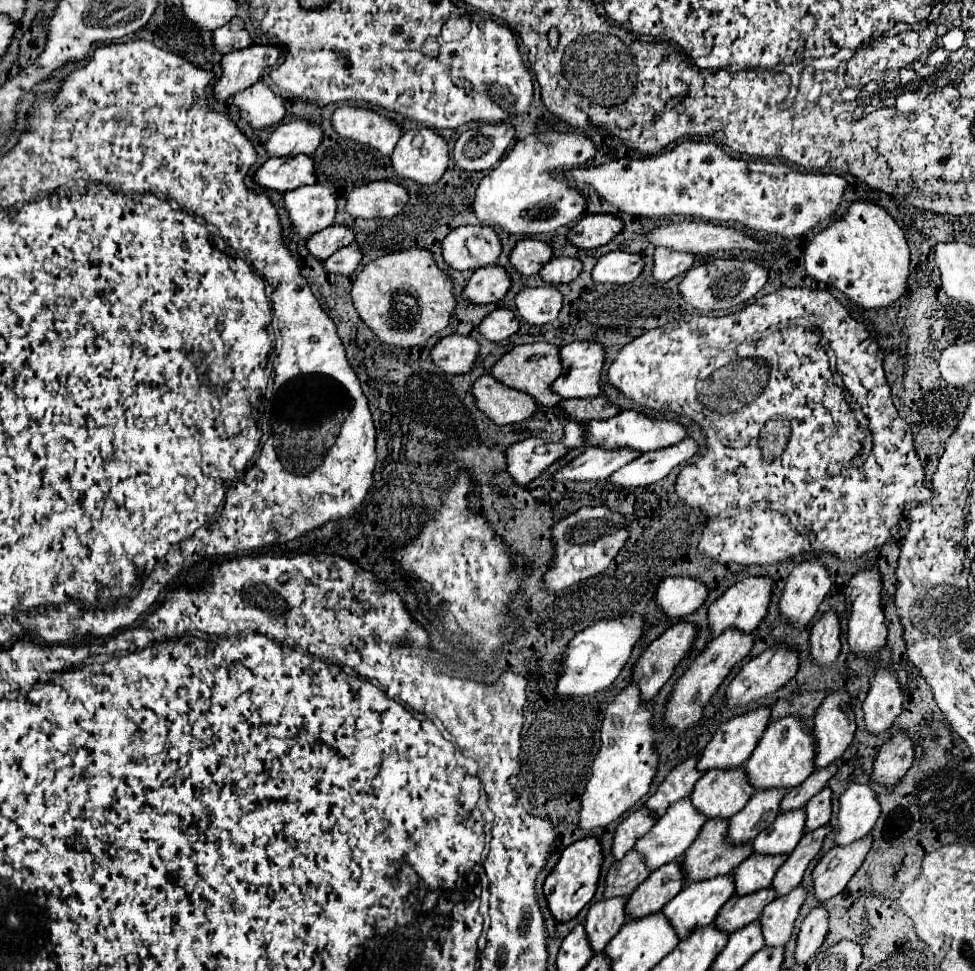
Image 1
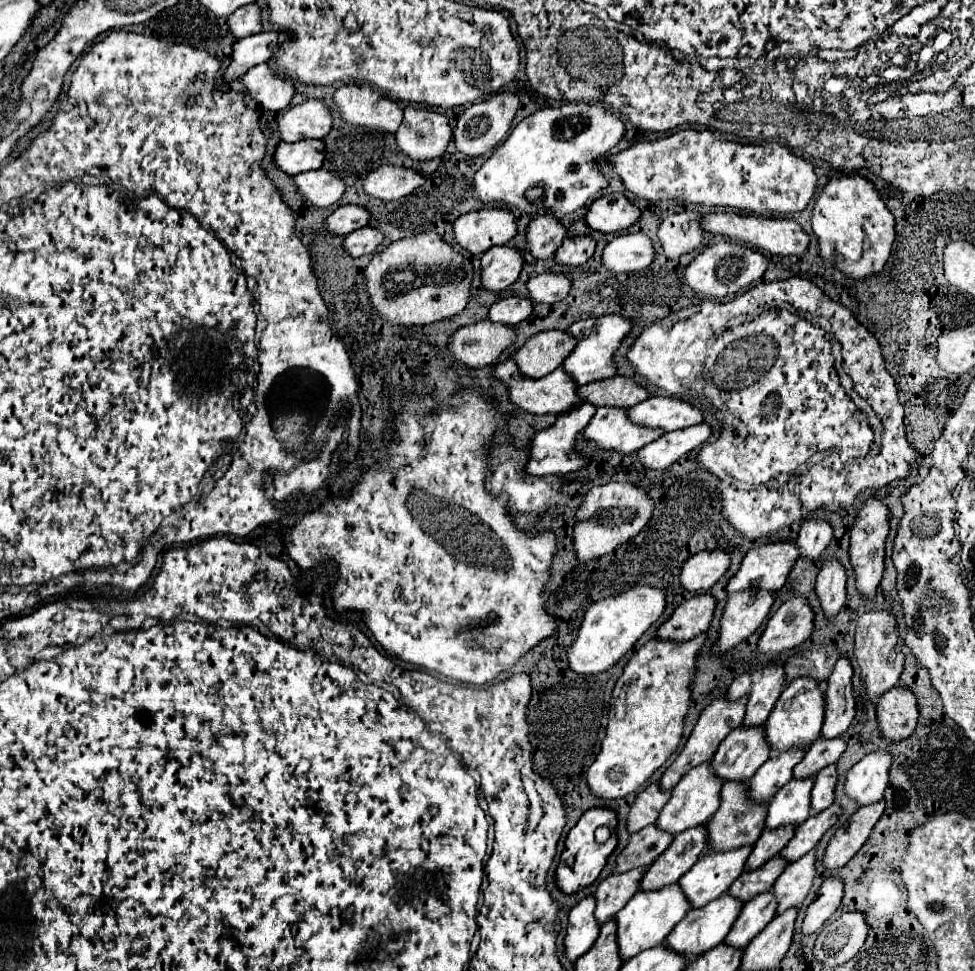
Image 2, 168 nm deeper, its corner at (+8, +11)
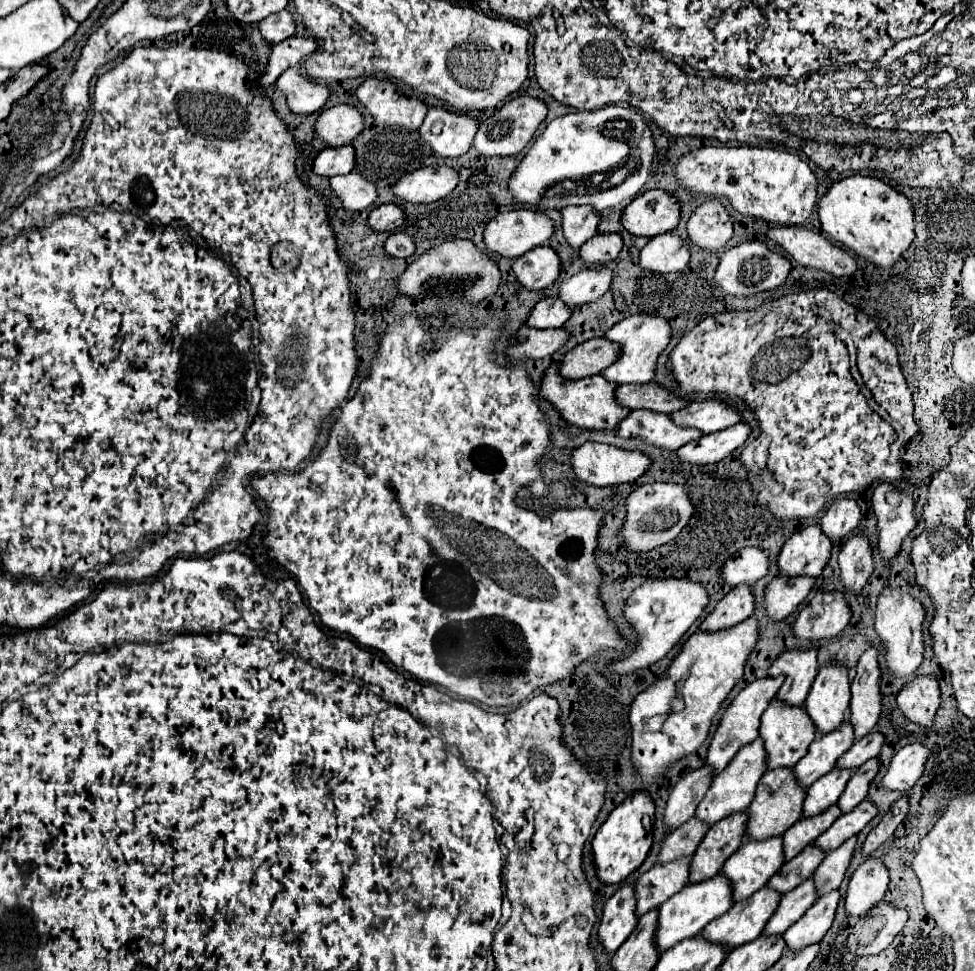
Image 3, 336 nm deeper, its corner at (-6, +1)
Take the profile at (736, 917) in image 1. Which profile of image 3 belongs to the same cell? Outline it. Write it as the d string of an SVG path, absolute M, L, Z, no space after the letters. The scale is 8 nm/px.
M807 846L799 856L783 864L783 868L769 880L769 886L773 890L779 890L781 894L797 888L803 880L807 880L813 874L813 870L823 862L823 858L825 852L819 846Z

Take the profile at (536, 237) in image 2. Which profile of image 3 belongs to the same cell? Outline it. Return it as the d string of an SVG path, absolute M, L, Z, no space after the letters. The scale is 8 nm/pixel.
M565 206L563 208L563 234L565 240L579 248L597 232L601 216L593 206Z

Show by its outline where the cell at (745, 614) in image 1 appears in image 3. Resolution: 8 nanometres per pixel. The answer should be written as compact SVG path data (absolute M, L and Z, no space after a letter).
M811 524L795 532L779 554L781 576L813 576L817 578L831 558L831 540L819 524Z

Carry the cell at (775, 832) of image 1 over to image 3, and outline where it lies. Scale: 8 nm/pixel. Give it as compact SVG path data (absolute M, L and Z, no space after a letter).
M833 768L827 776L821 776L817 782L813 782L807 788L803 816L815 816L815 814L821 814L823 810L827 810L829 806L833 806L841 798L853 772L855 770Z

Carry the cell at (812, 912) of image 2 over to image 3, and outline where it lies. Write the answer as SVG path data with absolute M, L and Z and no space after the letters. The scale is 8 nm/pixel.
M869 856L851 876L847 890L847 914L863 916L871 906L883 900L889 888L889 870L881 858Z

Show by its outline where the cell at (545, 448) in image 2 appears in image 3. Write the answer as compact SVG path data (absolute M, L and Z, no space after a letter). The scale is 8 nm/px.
M585 442L571 456L577 478L595 486L635 482L651 468L651 458L639 450Z

